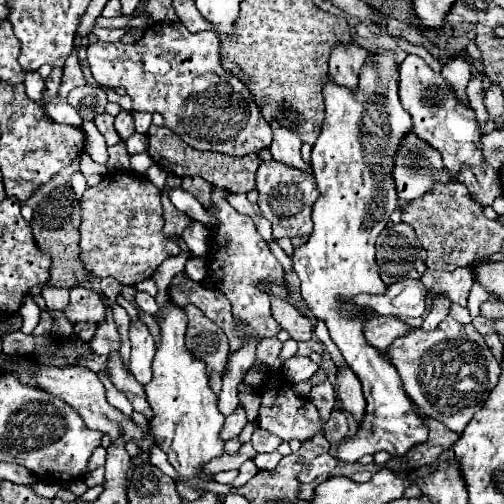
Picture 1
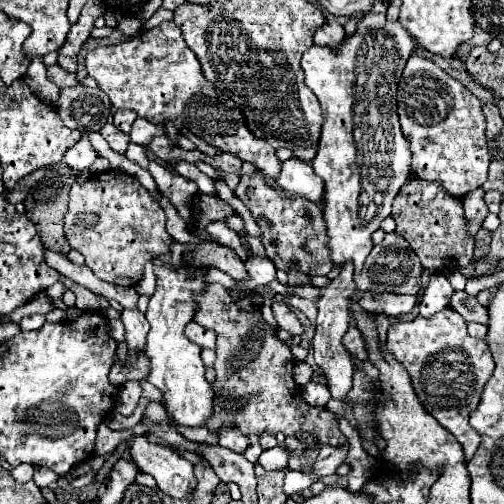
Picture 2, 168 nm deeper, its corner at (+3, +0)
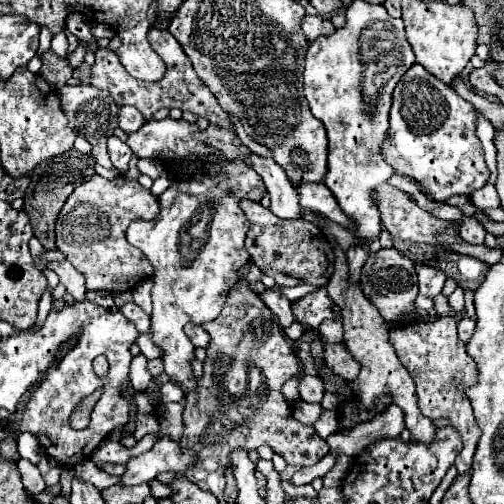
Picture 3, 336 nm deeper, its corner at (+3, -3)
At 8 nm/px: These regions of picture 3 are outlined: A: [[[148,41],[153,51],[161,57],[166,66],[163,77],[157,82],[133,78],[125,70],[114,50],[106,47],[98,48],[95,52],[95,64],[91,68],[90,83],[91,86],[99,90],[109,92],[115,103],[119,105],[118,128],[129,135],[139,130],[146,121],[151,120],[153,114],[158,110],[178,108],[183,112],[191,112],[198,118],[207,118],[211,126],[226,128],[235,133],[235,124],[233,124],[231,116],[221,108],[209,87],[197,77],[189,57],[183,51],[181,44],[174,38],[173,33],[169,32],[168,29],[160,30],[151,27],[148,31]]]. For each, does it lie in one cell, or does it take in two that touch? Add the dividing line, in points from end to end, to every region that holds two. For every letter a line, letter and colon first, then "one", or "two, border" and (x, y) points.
A: two, border (120, 107), (127, 104), (132, 105), (146, 120)

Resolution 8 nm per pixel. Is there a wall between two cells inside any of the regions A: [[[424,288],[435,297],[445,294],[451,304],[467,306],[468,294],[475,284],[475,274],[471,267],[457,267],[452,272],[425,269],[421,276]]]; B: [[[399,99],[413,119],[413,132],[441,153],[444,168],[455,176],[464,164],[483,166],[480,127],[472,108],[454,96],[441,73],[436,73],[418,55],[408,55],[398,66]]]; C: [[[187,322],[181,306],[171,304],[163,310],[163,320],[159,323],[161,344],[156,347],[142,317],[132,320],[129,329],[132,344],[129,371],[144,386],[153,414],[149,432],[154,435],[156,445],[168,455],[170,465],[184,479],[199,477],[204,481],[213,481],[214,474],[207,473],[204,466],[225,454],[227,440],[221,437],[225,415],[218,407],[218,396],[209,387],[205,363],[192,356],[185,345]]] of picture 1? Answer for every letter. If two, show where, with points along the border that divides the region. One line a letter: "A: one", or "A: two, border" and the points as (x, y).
A: one
B: one
C: two, border (157, 347), (151, 362), (152, 376), (144, 386)

